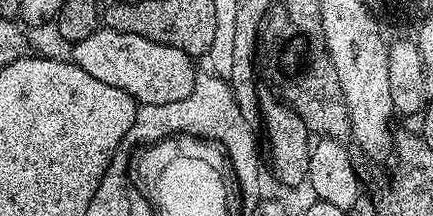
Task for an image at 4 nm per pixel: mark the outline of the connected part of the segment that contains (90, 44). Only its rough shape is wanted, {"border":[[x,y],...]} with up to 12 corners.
{"border":[[104,26],[72,63],[138,105],[179,102],[199,75],[183,50]]}

